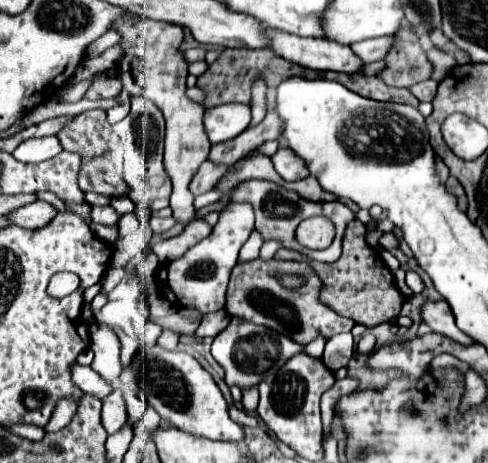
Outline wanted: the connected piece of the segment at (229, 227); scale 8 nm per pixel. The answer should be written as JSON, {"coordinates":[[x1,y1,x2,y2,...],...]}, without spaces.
{"coordinates":[[227,204,225,210,219,214,217,226,211,230,211,234,187,250,179,260,173,260,167,264,167,280,163,284,163,268,157,276,163,290,171,290,171,294,163,294,171,304,175,306,191,306,197,308,201,314,217,312,225,308,225,292,231,276,231,268,237,264,237,256,241,246,247,242,251,230,253,230,253,208,251,204]]}

